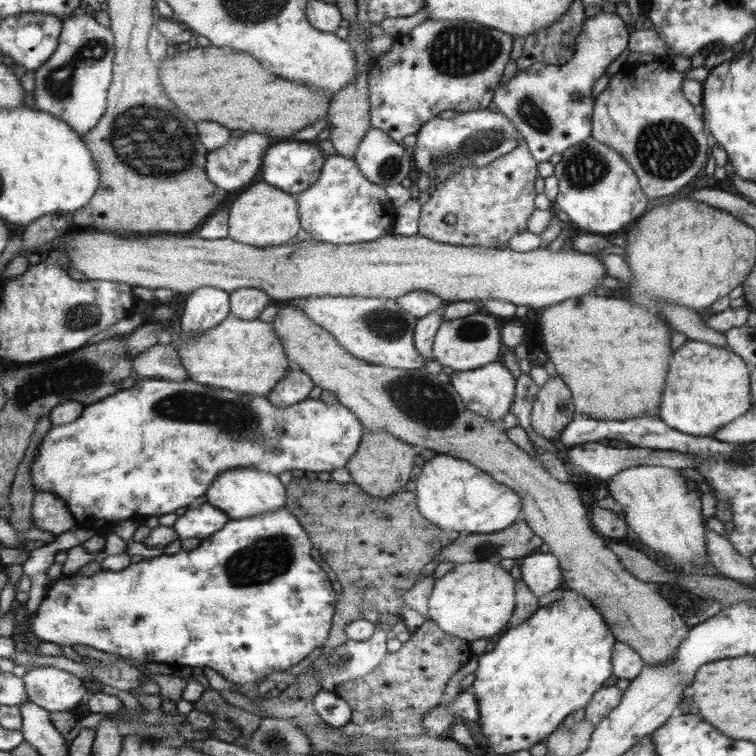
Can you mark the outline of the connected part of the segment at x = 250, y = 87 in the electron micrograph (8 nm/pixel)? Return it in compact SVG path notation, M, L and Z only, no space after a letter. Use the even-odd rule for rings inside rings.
M214 46L188 48L188 52L180 52L160 64L160 80L164 80L164 92L176 100L176 106L182 112L188 112L192 120L214 120L235 133L266 134L266 136L290 136L305 126L322 120L327 115L331 96L306 83L289 81L281 76L270 74L264 70L252 56L242 52L228 52L224 48Z

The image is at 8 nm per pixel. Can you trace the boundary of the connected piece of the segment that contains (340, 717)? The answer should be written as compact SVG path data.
M322 689L313 698L313 705L327 725L340 728L351 721L353 713L351 706L336 692Z

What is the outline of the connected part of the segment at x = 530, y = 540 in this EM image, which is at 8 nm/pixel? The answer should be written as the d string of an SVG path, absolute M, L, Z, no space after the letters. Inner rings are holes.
M523 519L511 524L503 531L496 531L490 534L484 533L460 533L460 540L452 544L450 548L444 548L444 552L434 556L435 562L452 562L455 566L471 562L490 562L498 564L502 558L522 559L537 552L543 544L543 537L536 536L535 531L526 524Z

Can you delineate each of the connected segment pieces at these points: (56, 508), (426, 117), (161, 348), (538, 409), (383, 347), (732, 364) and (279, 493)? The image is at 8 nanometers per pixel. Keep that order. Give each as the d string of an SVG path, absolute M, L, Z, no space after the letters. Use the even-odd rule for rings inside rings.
M38 491L34 495L31 508L31 522L34 527L57 536L75 530L77 523L66 503L55 494Z
M425 19L408 34L396 36L391 51L372 62L368 73L371 125L403 143L405 137L418 134L442 110L462 113L487 109L501 84L512 44L512 35L474 21Z
M158 344L132 358L132 372L140 378L186 381L188 374L172 345Z
M560 376L542 385L531 411L532 430L555 443L575 418L574 393Z
M311 296L304 299L301 308L316 324L327 329L347 352L368 364L411 372L422 370L428 364L415 345L414 332L420 318L400 308L397 299Z
M687 340L672 360L660 420L668 420L666 423L672 428L692 436L712 437L720 428L751 411L750 369L742 357L726 347Z
M240 467L220 475L216 479L216 484L208 488L206 500L226 513L230 519L238 520L238 518L247 519L279 510L280 507L286 506L286 495L286 487L274 474L270 475L268 472L260 472L254 468Z

